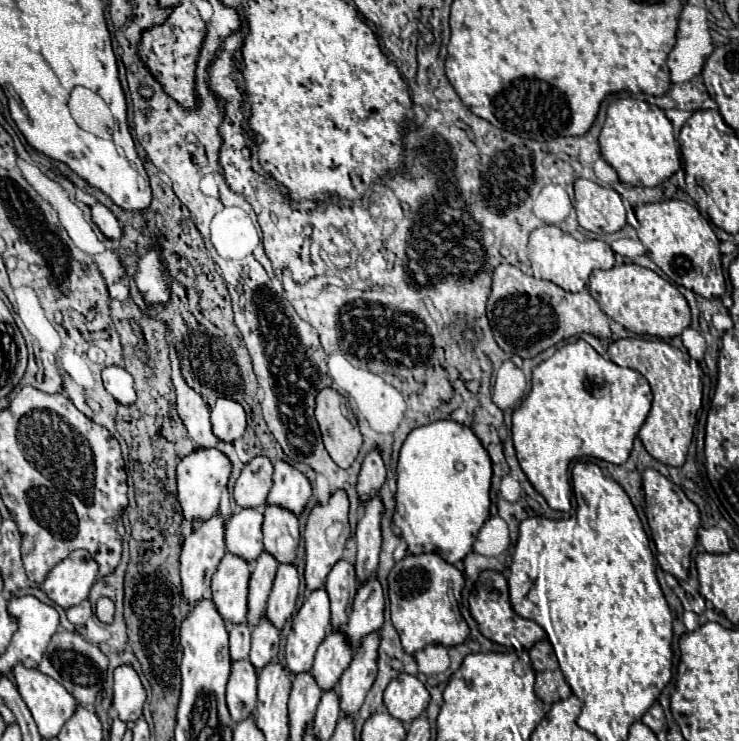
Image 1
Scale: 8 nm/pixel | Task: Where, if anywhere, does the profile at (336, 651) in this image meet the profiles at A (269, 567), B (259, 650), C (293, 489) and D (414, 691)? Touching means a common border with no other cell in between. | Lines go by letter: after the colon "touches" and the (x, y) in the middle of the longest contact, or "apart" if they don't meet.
A: apart
B: apart
C: apart
D: apart

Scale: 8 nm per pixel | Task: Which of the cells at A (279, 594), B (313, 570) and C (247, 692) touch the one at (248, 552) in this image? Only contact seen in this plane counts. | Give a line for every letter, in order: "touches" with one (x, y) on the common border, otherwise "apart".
A: apart
B: apart
C: apart

